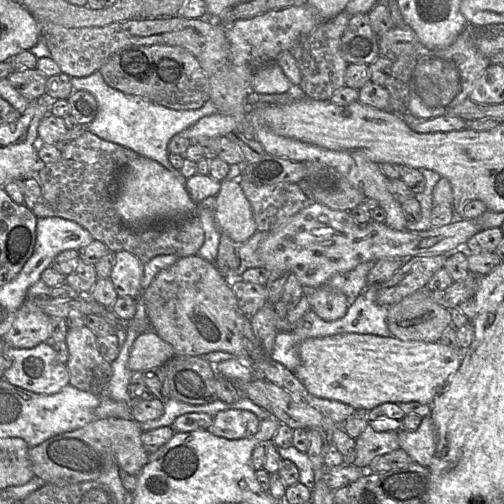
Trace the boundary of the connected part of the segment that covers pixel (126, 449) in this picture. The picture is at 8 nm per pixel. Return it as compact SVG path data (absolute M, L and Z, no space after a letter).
M134 419L94 420L82 428L56 435L30 448L28 457L35 476L46 484L97 481L113 462L116 462L126 474L138 476L150 455L142 444L142 433L140 423Z

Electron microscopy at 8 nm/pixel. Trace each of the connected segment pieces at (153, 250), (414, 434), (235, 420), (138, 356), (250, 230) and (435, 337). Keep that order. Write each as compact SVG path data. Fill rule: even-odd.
M88 130L59 149L61 158L52 164L41 164L37 175L41 195L32 208L37 218L60 217L74 221L88 230L94 240L104 243L110 252L129 252L143 264L160 255L176 255L179 258L197 255L204 243L198 214L134 229L125 225L116 212L115 197L121 173L139 156L138 153L103 140Z
M431 415L422 419L416 431L398 430L399 446L413 461L421 466L430 467L437 446L436 427Z
M230 409L218 412L208 430L216 436L237 440L254 436L260 425L261 420L251 411Z
M153 330L142 332L132 345L128 366L132 372L161 367L174 356L173 347Z
M223 180L216 195L213 212L221 233L237 245L245 243L257 231L253 212L237 181Z
M424 289L392 305L387 325L391 336L400 340L438 342L444 330L451 326L451 314Z

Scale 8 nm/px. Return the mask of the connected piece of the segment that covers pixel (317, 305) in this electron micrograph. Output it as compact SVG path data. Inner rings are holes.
M330 285L305 288L303 296L308 299L314 313L326 322L344 317L350 303L343 292Z

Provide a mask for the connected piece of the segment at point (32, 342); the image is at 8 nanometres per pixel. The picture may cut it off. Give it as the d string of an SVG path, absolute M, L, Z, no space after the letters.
M27 299L19 308L11 328L5 335L10 347L34 348L50 337L50 317Z

